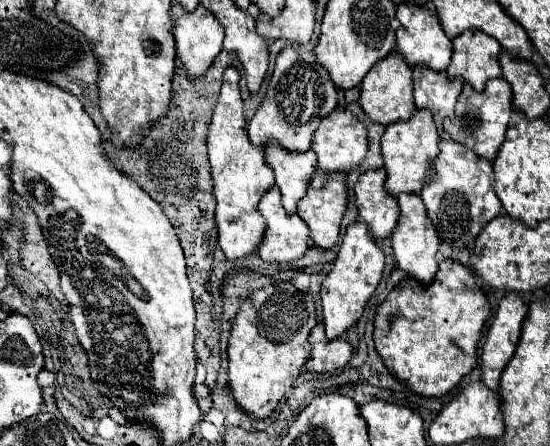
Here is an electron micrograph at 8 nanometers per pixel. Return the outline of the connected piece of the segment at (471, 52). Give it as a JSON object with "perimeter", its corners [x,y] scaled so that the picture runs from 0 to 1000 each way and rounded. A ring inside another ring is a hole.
{"perimeter":[[[849,67],[824,85],[824,126],[813,166],[820,175],[842,170],[864,202],[875,202],[885,179],[911,170],[907,117],[911,103],[900,85],[875,67]]]}

